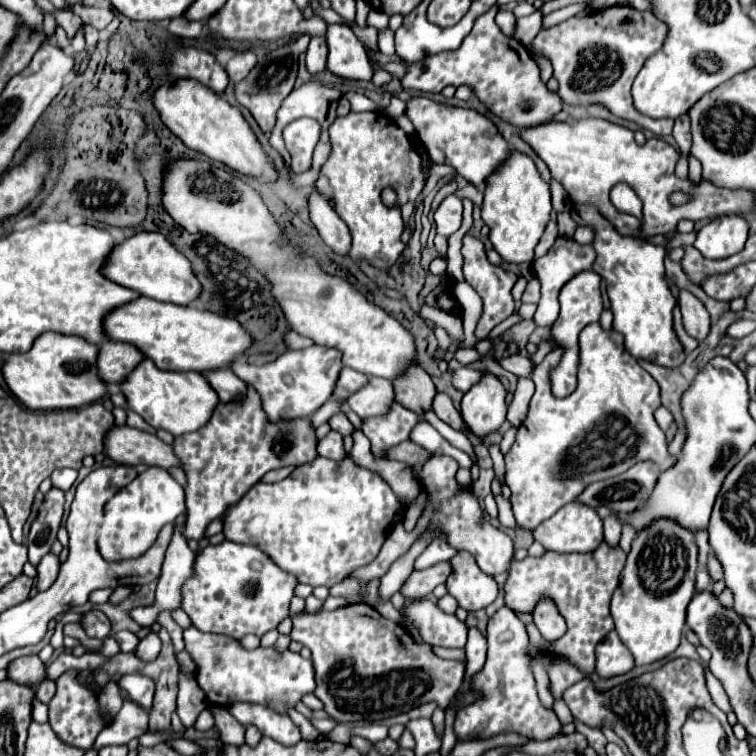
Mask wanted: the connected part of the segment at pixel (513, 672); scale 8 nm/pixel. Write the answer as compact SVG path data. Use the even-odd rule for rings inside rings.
M501 607L488 620L486 639L488 648L485 665L472 678L473 688L481 691L483 697L457 713L455 717L457 739L465 739L465 737L487 739L497 733L511 733L511 731L537 741L551 739L561 729L561 723L557 715L551 709L543 707L537 697L535 679L531 673L529 637L525 625L511 609Z

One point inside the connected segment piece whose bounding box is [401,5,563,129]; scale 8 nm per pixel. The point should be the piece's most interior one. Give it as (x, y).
(499, 70)

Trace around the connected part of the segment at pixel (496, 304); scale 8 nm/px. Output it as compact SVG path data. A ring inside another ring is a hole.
M465 237L461 251L463 251L463 257L465 257L463 277L465 277L465 281L479 293L479 297L481 297L481 301L483 301L483 313L481 313L481 317L479 317L479 321L477 321L475 335L477 335L479 339L485 339L495 325L499 325L503 319L507 319L507 317L513 313L511 289L513 289L513 285L517 283L517 275L511 273L511 271L505 271L503 267L491 265L491 263L487 261L483 243L477 241L475 237Z

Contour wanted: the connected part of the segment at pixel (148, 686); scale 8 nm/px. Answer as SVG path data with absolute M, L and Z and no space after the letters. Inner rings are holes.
M133 673L133 675L125 675L119 679L119 687L125 689L129 693L129 697L141 705L143 709L151 709L153 703L153 693L155 693L155 683L149 675L141 675L141 673Z

